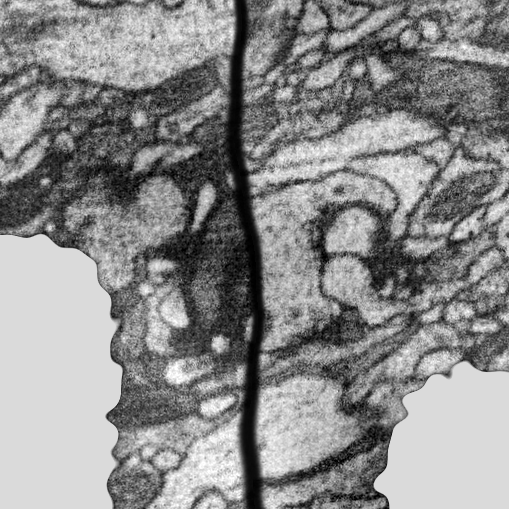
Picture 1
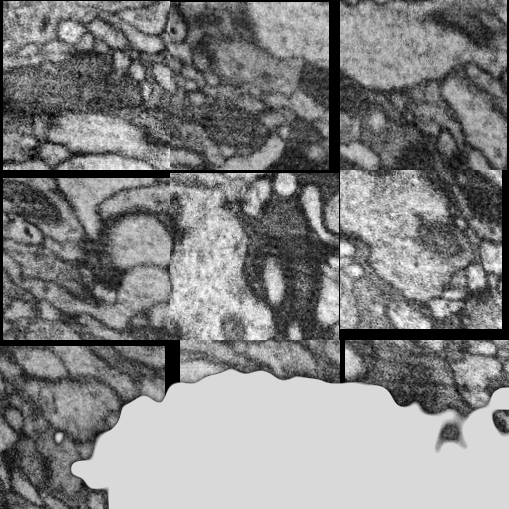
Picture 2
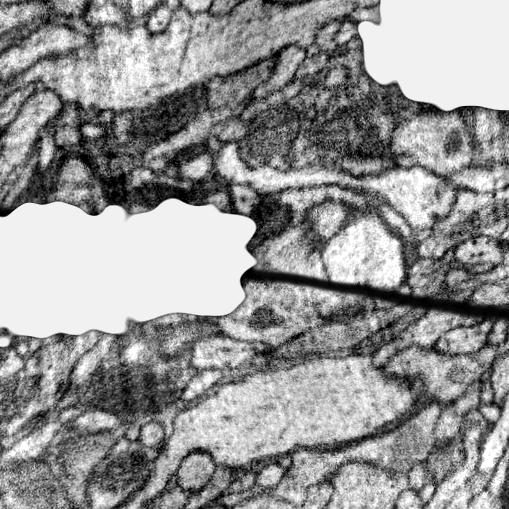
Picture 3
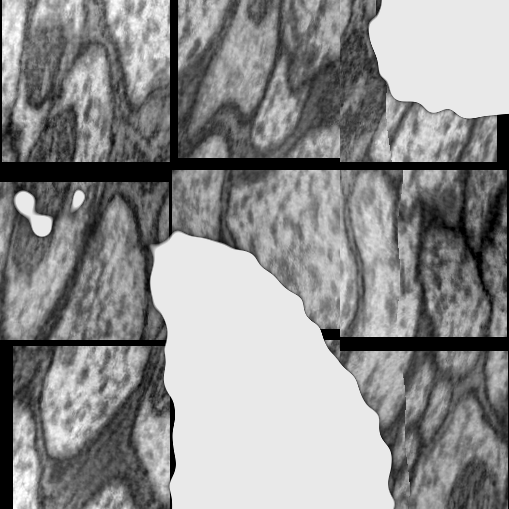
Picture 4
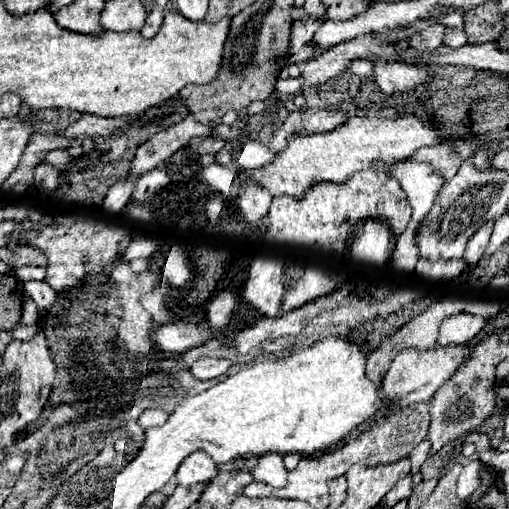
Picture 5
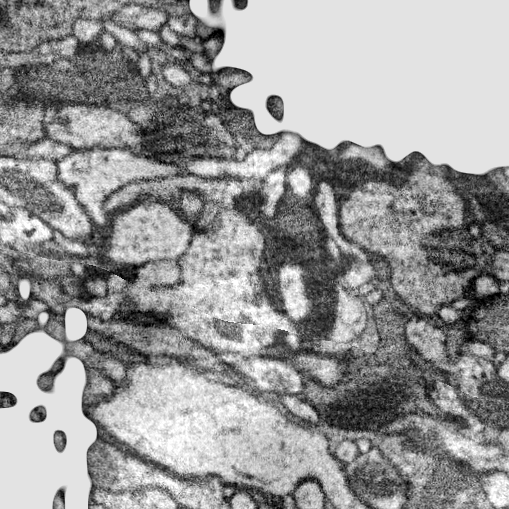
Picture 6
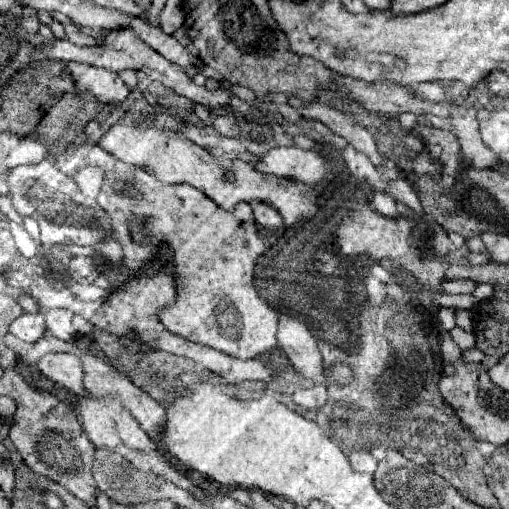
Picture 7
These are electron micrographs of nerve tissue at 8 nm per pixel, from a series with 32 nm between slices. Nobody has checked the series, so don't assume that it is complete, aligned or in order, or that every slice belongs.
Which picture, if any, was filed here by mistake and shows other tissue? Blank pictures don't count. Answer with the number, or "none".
4

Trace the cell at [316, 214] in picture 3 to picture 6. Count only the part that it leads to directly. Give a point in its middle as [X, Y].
[191, 208]

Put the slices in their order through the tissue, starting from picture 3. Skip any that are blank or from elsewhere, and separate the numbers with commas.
3, 6, 2, 1, 5, 7

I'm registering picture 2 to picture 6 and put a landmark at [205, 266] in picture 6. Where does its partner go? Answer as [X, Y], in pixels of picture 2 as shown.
[190, 270]

